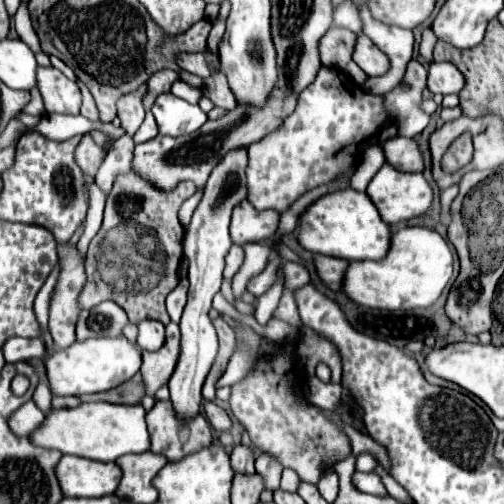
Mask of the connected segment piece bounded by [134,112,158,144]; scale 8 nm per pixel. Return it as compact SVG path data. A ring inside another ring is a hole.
M148 112L148 114L146 114L146 118L144 118L144 122L142 122L142 126L140 126L140 128L138 128L138 132L134 134L134 142L136 142L136 144L146 142L146 140L154 138L156 134L158 134L156 120L154 120L154 116Z

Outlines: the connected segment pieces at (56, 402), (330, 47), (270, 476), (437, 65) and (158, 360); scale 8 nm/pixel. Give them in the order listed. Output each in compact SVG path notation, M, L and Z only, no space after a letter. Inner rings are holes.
M54 396L54 398L52 398L52 408L50 408L50 410L74 408L74 406L78 406L78 404L80 404L78 398L62 398L62 396Z
M330 28L326 36L320 40L320 60L322 66L344 70L346 64L352 60L356 34L342 28Z
M260 454L256 458L256 472L264 478L264 488L266 490L276 490L280 488L280 476L282 476L282 466L278 460L270 454Z
M434 62L428 66L428 88L432 94L458 94L466 80L450 62Z
M168 324L166 326L166 342L158 352L148 352L142 350L142 368L140 374L144 378L144 386L146 386L146 394L154 396L154 392L168 384L176 360L178 360L178 352L180 352L180 330L178 324Z

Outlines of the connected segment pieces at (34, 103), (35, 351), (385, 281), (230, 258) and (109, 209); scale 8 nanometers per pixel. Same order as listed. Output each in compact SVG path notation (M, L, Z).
M38 88L30 90L30 95L30 102L26 104L26 108L24 108L22 112L26 112L26 114L34 114L34 116L44 116L46 110L44 110L44 102L42 102L42 96L40 96Z
M10 338L2 346L4 360L14 364L28 358L42 358L44 356L44 342L42 338Z
M408 226L394 232L388 256L378 262L350 262L344 276L344 292L366 308L412 310L432 306L452 278L452 252L448 242L430 228Z
M232 244L228 256L226 256L226 266L224 266L224 278L232 278L238 268L242 266L242 260L244 260L244 254L242 254L242 246L238 244Z
M136 170L120 174L106 200L104 224L88 250L86 284L78 296L78 306L86 310L104 300L112 300L126 310L134 324L144 318L168 324L170 318L164 300L178 286L178 266L184 256L180 244L184 240L184 226L180 226L178 208L194 192L196 186L192 182L182 182L172 192L154 188Z

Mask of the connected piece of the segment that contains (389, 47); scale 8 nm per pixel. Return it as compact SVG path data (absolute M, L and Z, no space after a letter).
M362 4L362 8L360 8L360 18L362 18L362 32L382 52L388 54L390 64L392 64L384 76L368 78L362 86L366 92L382 96L382 94L388 94L390 90L394 90L400 84L400 80L404 78L406 64L412 60L414 32L406 30L406 28L398 28L398 26L388 26L388 24L382 24L380 20L374 20L374 16L370 16L366 4Z

